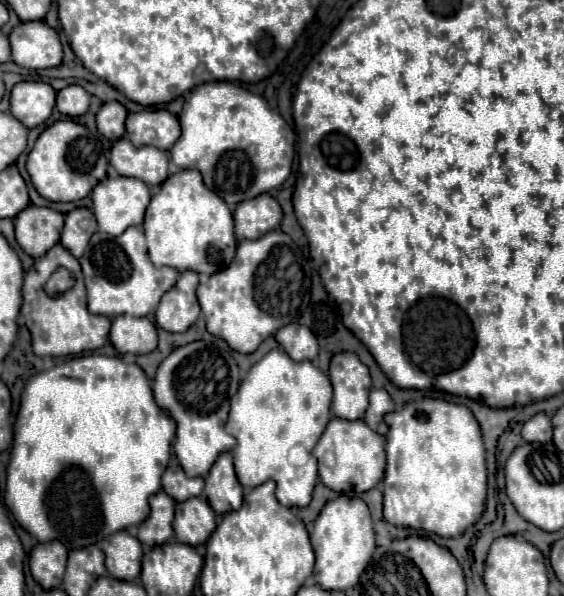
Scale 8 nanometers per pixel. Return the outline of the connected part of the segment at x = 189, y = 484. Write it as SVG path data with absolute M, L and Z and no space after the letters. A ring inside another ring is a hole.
M170 464L162 476L162 488L164 492L168 492L168 496L172 496L176 502L184 502L192 496L200 496L202 488L204 488L204 480L202 478L190 478L186 476L186 472L182 470L180 464Z

